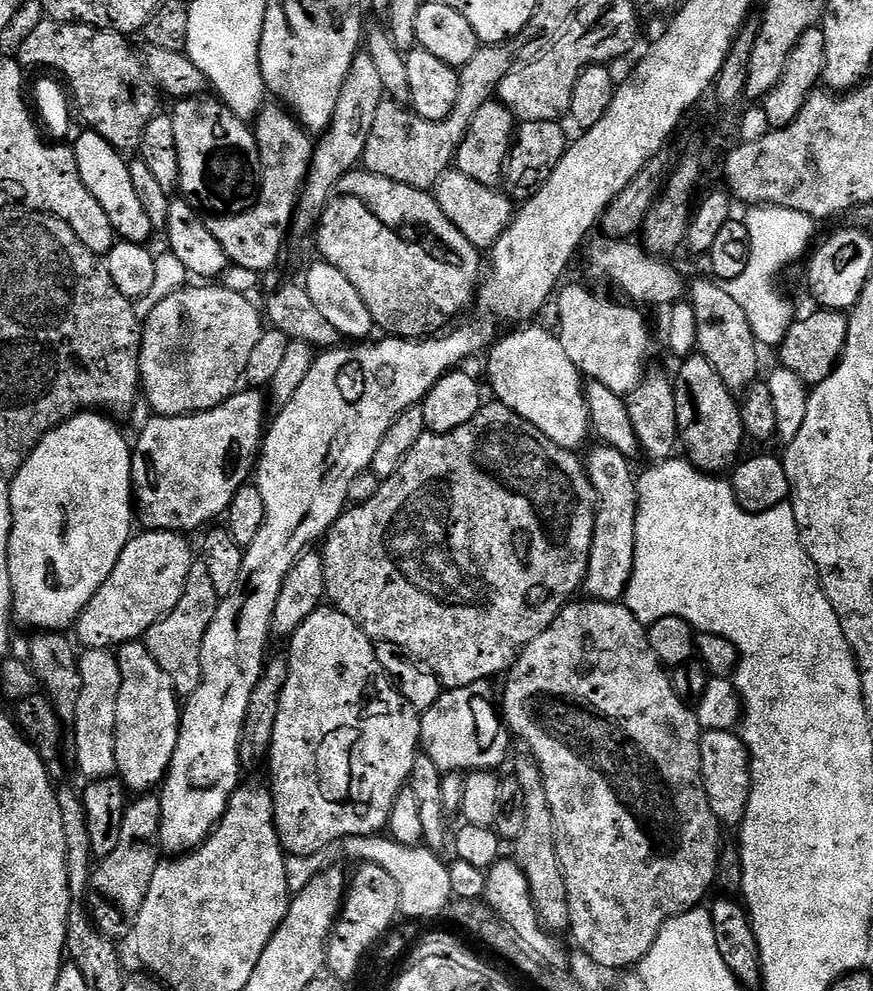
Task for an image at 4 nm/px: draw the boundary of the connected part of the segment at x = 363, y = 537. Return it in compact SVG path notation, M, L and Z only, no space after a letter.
M499 402L491 403L480 407L478 414L474 414L466 426L458 426L458 430L450 430L446 434L424 432L400 469L390 479L383 481L380 489L365 504L344 511L322 541L327 603L346 614L346 618L350 618L350 622L358 625L376 644L393 644L403 648L411 659L434 673L445 689L470 686L480 680L491 681L492 676L511 669L522 649L534 642L534 638L538 638L538 634L542 634L542 630L554 622L565 604L577 595L576 591L581 591L596 529L598 501L585 461L581 457L579 460L575 451L559 448L538 427L531 425L514 410Z

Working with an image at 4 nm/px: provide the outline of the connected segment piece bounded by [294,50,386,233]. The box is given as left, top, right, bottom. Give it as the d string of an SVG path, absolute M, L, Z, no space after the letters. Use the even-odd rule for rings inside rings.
M366 50L357 52L354 62L350 62L350 70L346 70L346 82L342 82L338 106L334 106L334 118L330 118L330 126L315 141L312 149L312 164L308 167L300 200L296 203L294 228L297 233L311 233L319 225L326 210L326 202L332 197L338 182L363 161L366 138L370 138L374 118L378 115L378 106L385 96L374 59Z

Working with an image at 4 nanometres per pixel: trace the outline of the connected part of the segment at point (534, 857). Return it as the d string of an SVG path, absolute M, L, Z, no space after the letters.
M523 754L516 761L511 761L514 778L518 786L522 786L524 795L524 825L522 834L515 840L514 859L517 866L526 876L526 882L530 886L532 901L536 907L537 917L545 929L560 934L565 931L570 922L570 906L566 894L566 878L562 874L562 866L556 849L556 823L554 814L550 810L550 798L546 798L546 786L542 778L542 770L538 762L530 754Z

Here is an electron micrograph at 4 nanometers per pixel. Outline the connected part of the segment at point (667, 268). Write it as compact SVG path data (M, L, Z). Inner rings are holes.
M599 238L593 239L588 248L588 276L592 280L609 280L621 288L627 299L633 305L665 304L671 306L677 301L683 301L686 296L686 280L672 264L664 264L663 259L657 258L645 250L639 243L628 238ZM636 243L636 244L632 244ZM632 300L633 301L632 301Z

